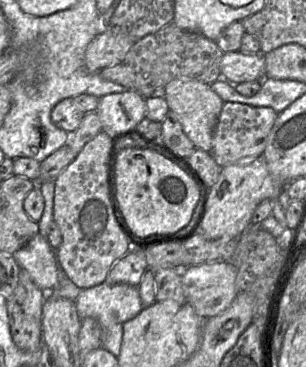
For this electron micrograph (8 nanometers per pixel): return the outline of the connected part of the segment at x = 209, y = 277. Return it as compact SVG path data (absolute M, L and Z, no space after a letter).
M211 262L181 270L186 302L201 318L225 311L237 295L237 268L229 262Z

